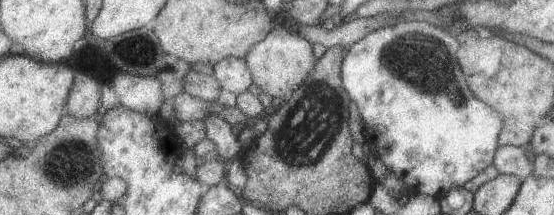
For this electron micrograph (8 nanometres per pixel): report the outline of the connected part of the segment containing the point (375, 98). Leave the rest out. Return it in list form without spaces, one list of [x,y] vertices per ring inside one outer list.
[[[408,21],[368,33],[358,43],[354,43],[353,46],[346,49],[345,57],[342,61],[342,83],[345,85],[346,91],[350,93],[350,97],[354,99],[354,103],[358,106],[358,111],[360,111],[362,133],[365,141],[372,145],[376,157],[384,163],[389,173],[402,180],[408,187],[408,191],[413,194],[420,193],[442,197],[450,189],[464,186],[464,183],[471,181],[485,168],[493,164],[495,152],[499,147],[500,133],[504,126],[503,118],[489,105],[482,103],[480,99],[476,99],[474,93],[470,91],[470,87],[466,83],[466,77],[464,77],[464,73],[460,69],[460,63],[456,59],[456,51],[458,51],[459,47],[458,36],[450,34],[450,31],[443,30],[441,27],[434,26],[429,22]]]

